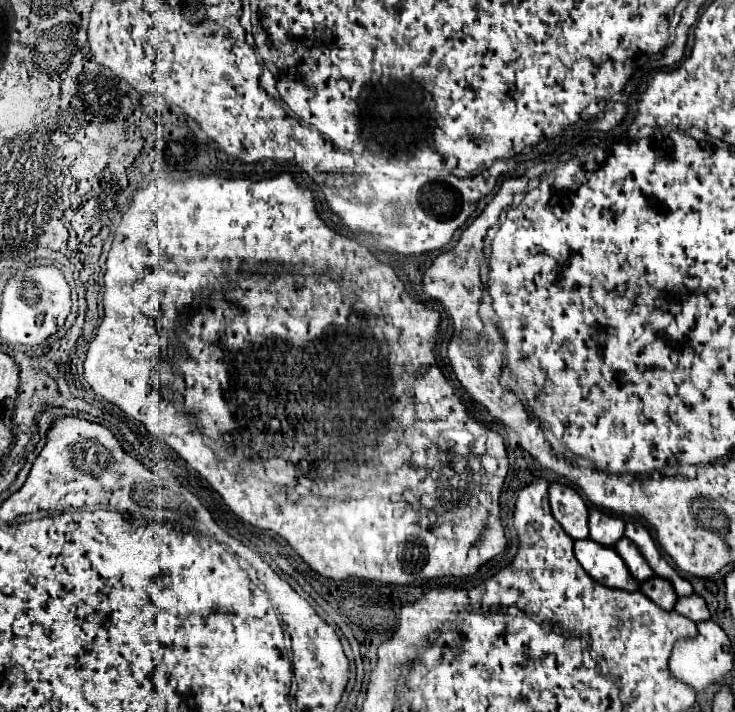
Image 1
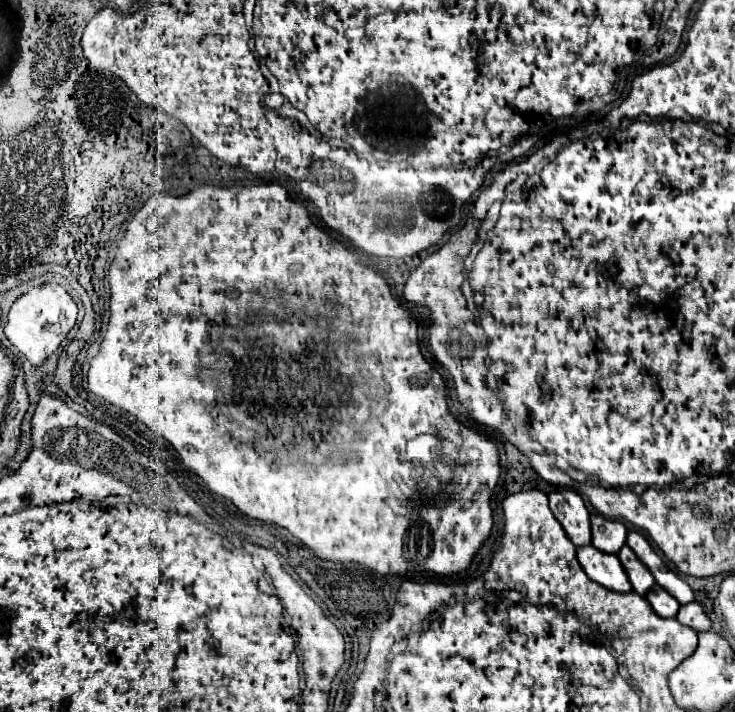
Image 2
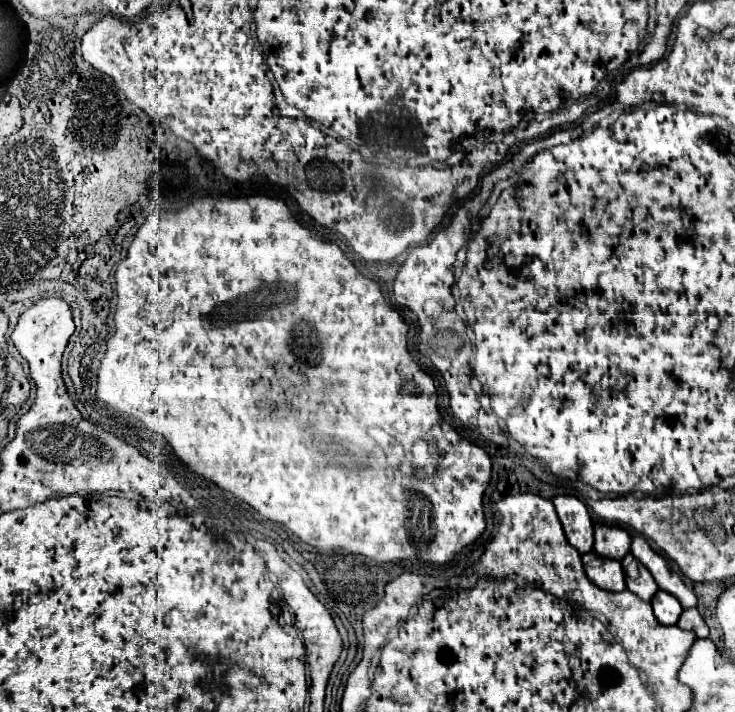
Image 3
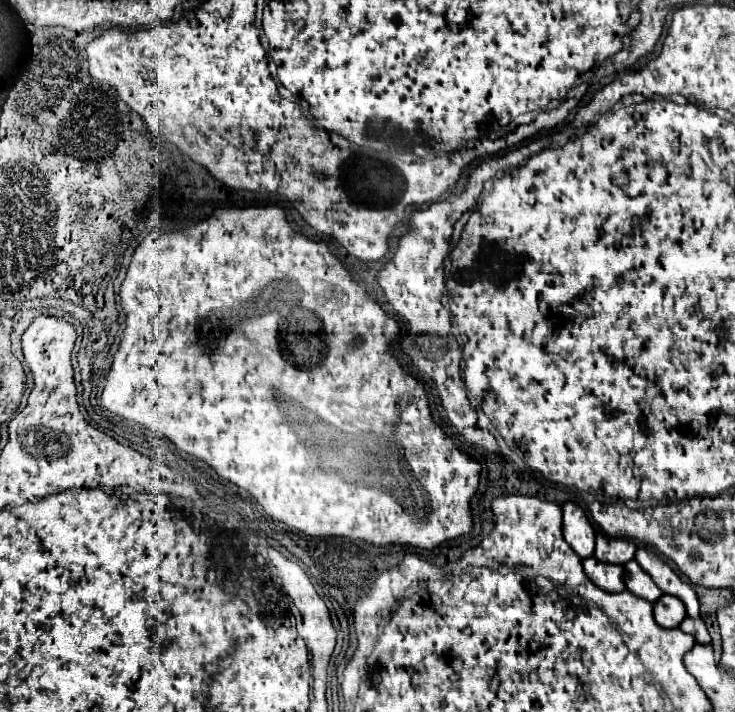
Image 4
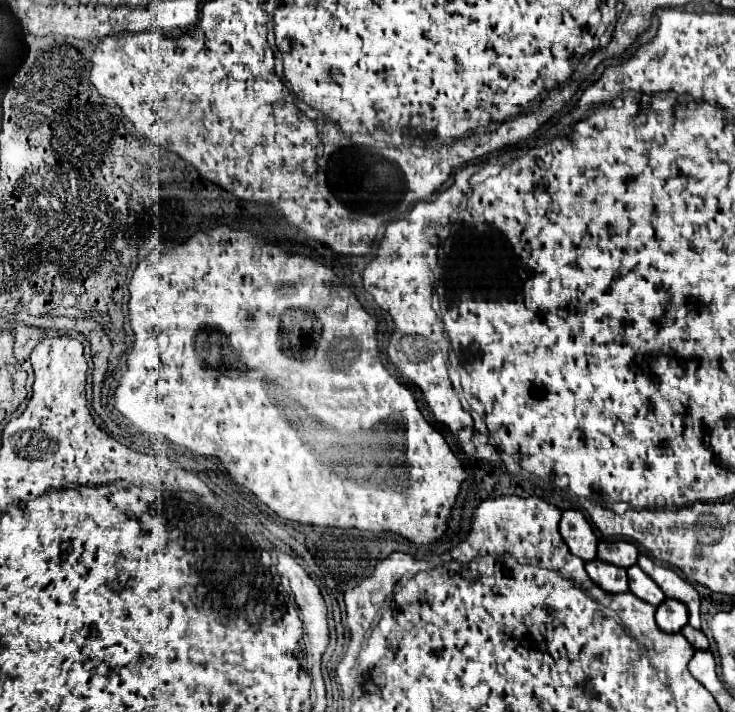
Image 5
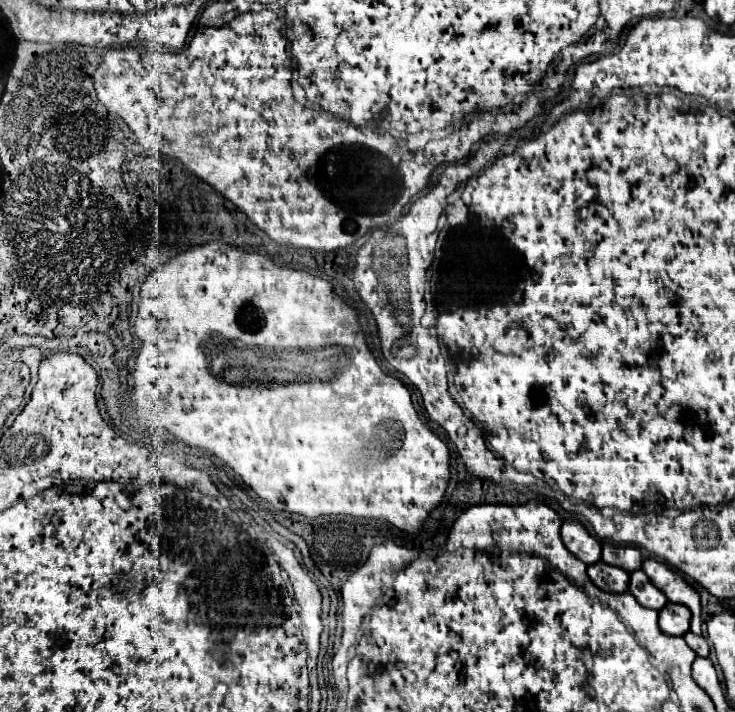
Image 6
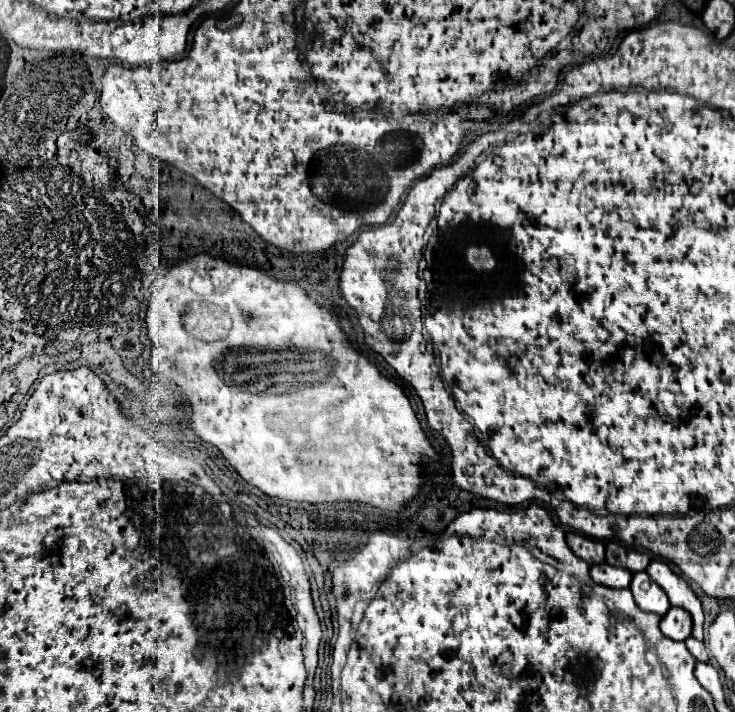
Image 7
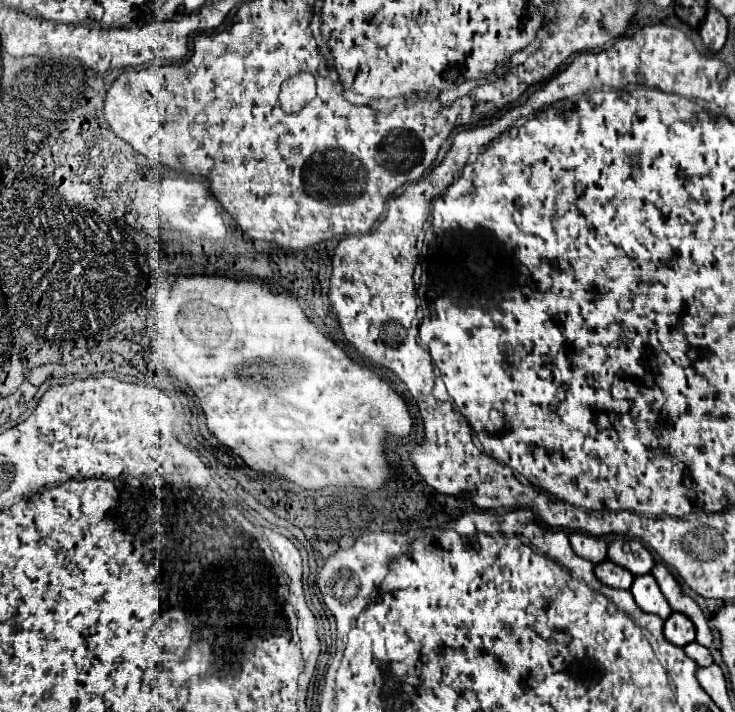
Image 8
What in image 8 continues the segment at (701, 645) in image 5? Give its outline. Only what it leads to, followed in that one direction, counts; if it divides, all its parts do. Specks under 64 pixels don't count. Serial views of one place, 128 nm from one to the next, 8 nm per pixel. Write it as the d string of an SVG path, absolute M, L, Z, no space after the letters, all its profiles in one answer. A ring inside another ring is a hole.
M692 642L692 644L684 646L684 650L686 650L686 654L688 654L692 660L696 660L698 666L710 666L710 664L712 664L712 654L710 654L710 650L704 648L704 646L700 646L698 642Z

